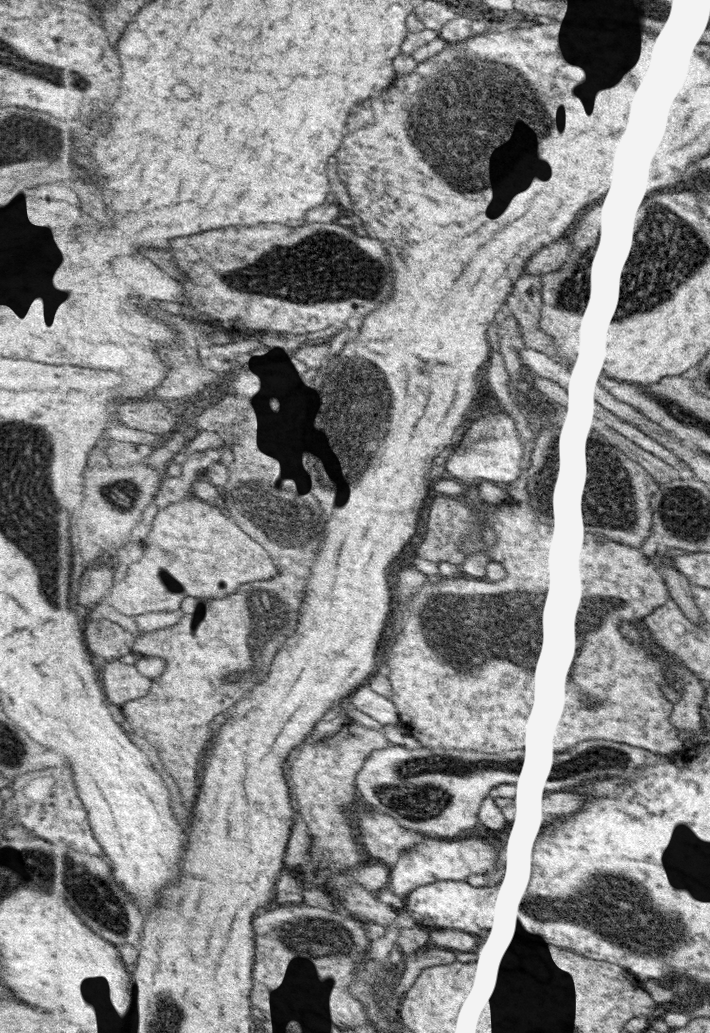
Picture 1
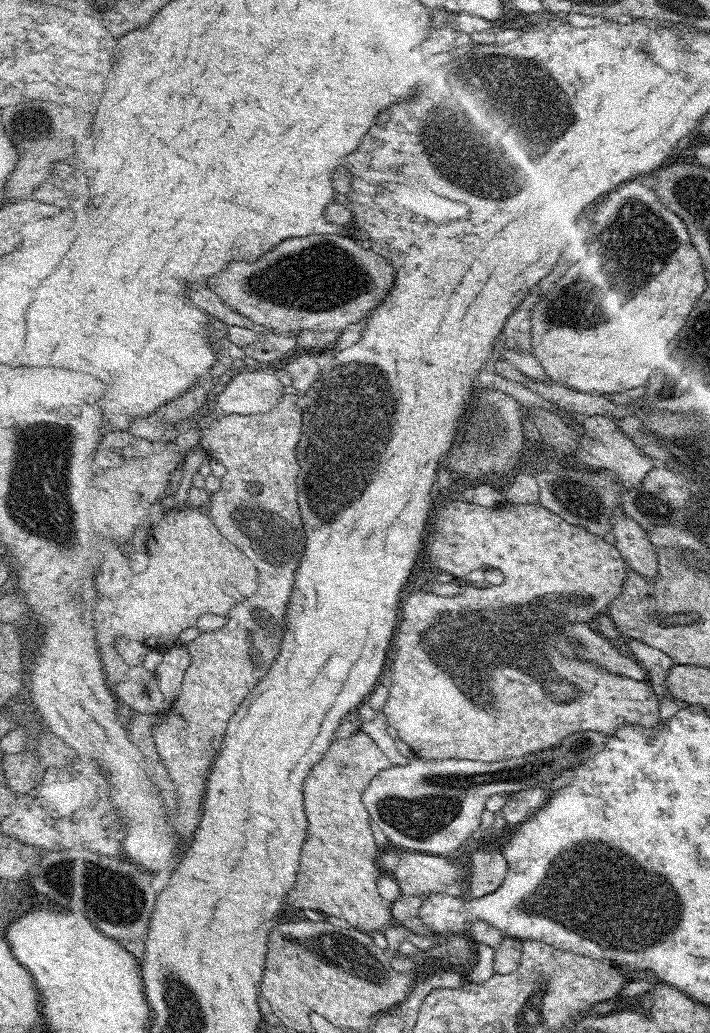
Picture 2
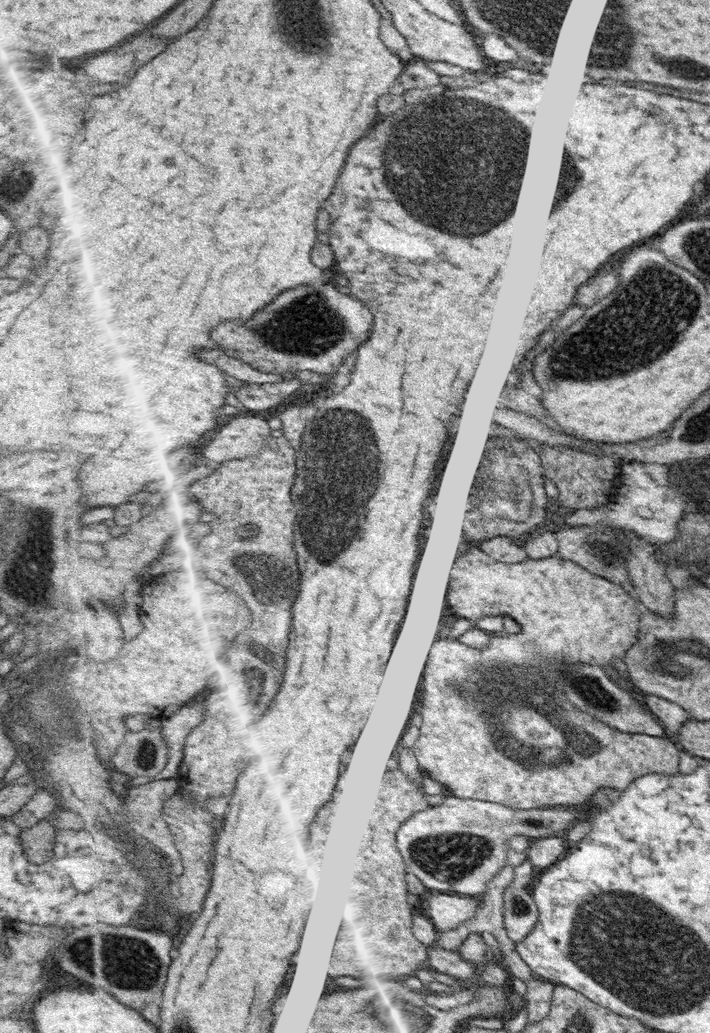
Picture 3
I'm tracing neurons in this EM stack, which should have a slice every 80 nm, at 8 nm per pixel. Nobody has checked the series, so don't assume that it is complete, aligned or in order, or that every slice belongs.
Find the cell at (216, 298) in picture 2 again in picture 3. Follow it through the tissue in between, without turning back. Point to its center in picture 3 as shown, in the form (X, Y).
(232, 367)

